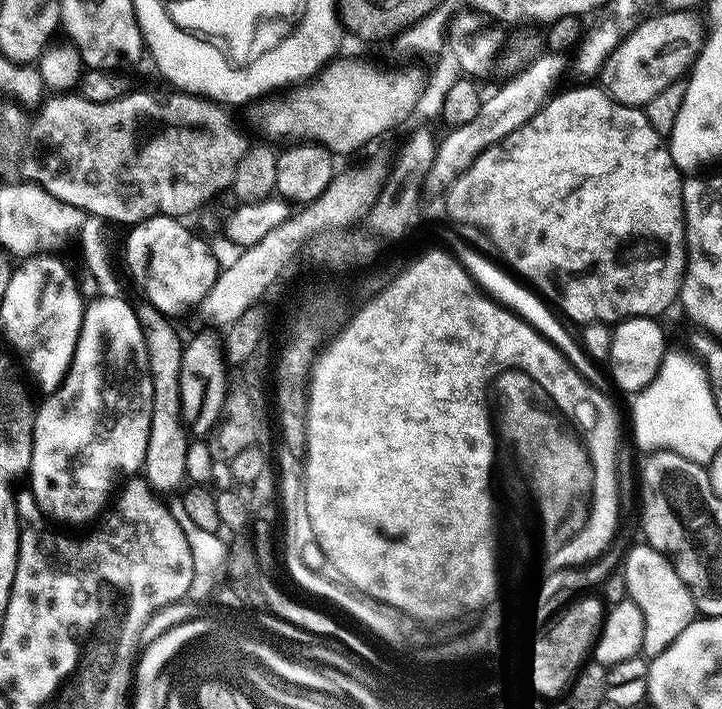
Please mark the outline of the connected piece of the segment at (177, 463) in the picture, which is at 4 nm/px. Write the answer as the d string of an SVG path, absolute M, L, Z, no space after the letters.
M140 302L135 305L136 317L146 342L148 373L152 379L152 417L150 438L146 442L146 458L142 469L143 479L160 494L172 494L180 483L185 483L186 450L190 439L186 434L184 418L180 414L180 371L185 341L180 340L171 319L156 309L153 304Z

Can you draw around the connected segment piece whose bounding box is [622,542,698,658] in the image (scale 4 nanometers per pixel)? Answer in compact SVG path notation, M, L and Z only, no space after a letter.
M640 542L637 548L629 547L623 559L622 571L624 570L624 584L628 587L627 599L633 600L642 610L644 619L644 647L642 649L645 657L651 658L662 654L697 619L696 603L678 570L673 566L671 560L653 548L647 542Z

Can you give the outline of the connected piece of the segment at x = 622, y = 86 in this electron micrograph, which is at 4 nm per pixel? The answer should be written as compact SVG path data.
M664 10L661 13L661 16L649 15L641 20L636 29L608 55L608 61L598 73L604 91L619 104L648 104L654 94L662 94L662 90L675 80L687 77L696 57L704 51L706 32L700 29L695 11Z

